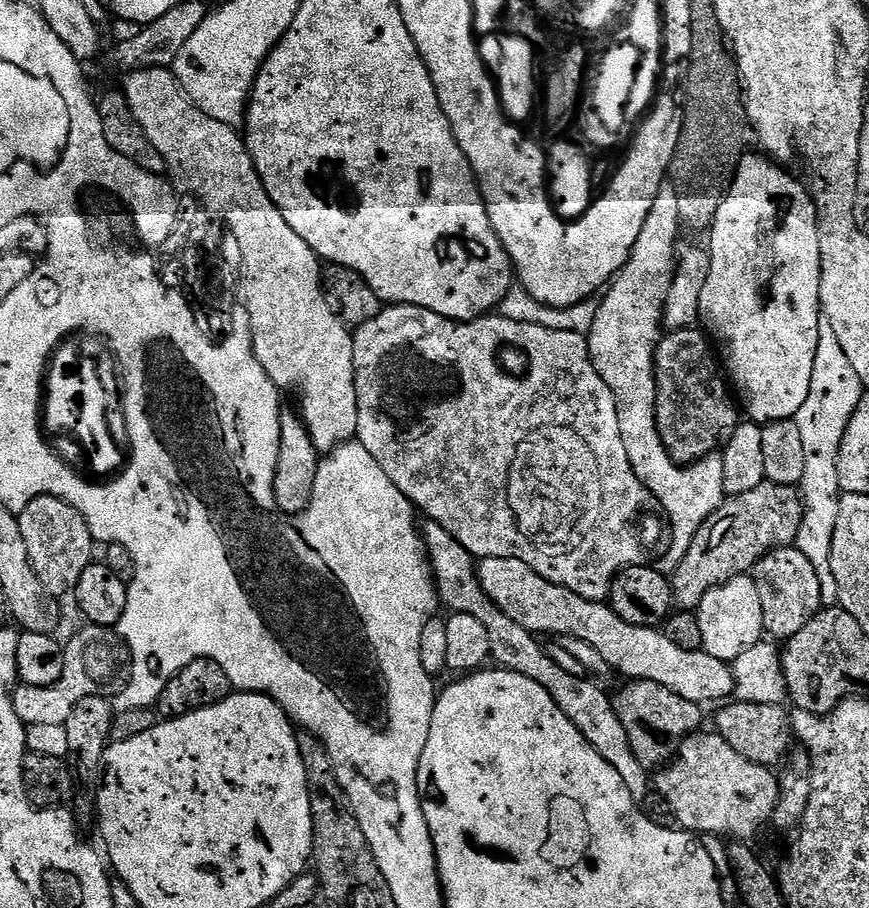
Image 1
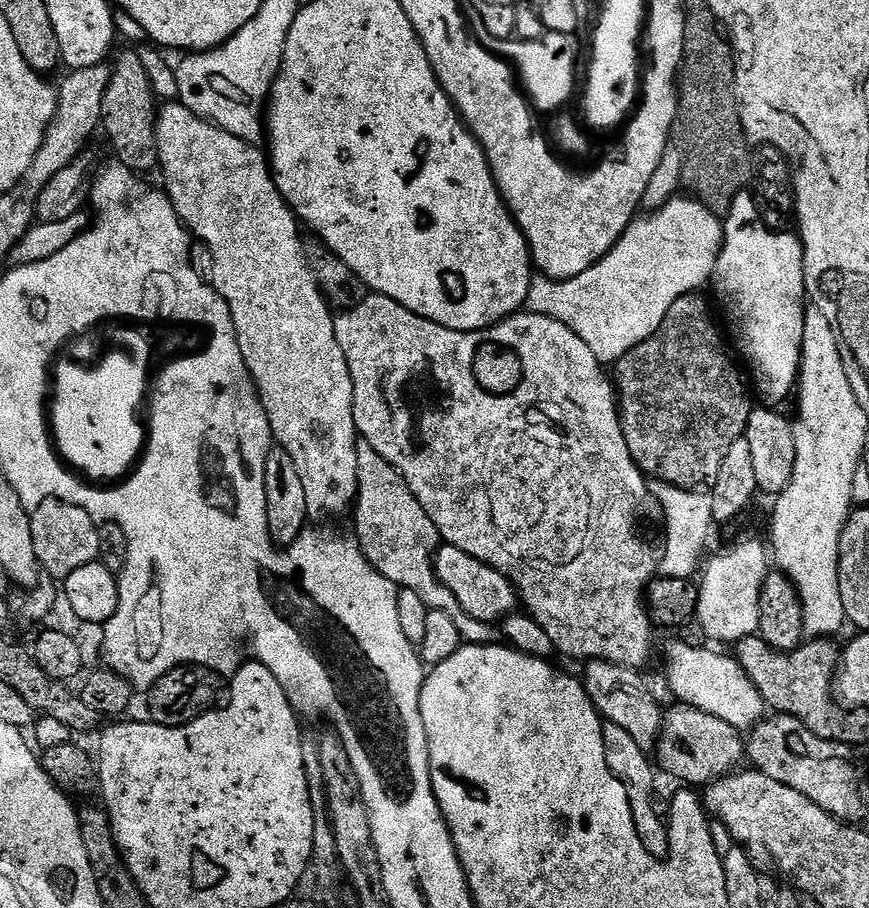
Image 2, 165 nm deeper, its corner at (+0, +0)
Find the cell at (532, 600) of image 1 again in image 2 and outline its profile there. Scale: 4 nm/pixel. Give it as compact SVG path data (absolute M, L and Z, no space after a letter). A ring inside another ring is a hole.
M441 543L436 552L436 573L442 584L458 598L462 610L466 610L470 618L478 618L478 622L496 624L517 611L518 593L511 580L507 580L497 568L458 550L458 546Z

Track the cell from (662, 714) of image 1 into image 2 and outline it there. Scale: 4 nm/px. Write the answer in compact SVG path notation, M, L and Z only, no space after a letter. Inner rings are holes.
M688 704L675 707L669 707L664 713L660 742L654 753L658 764L660 759L661 769L664 767L674 779L681 780L684 786L707 786L715 780L721 780L723 776L732 775L743 765L740 763L745 763L746 740L741 729Z

